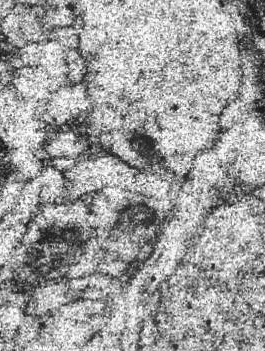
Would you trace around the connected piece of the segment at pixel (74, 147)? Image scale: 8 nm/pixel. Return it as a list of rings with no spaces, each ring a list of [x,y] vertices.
[[[66,128],[61,130],[60,133],[56,133],[54,139],[48,141],[46,155],[50,159],[54,159],[54,157],[70,157],[72,159],[72,157],[80,157],[86,146],[87,144],[80,136]]]

